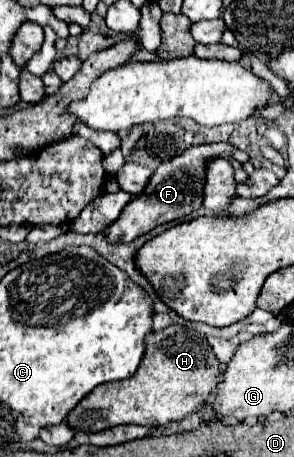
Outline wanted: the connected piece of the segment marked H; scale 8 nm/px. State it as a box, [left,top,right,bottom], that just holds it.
[66,324,220,432]

